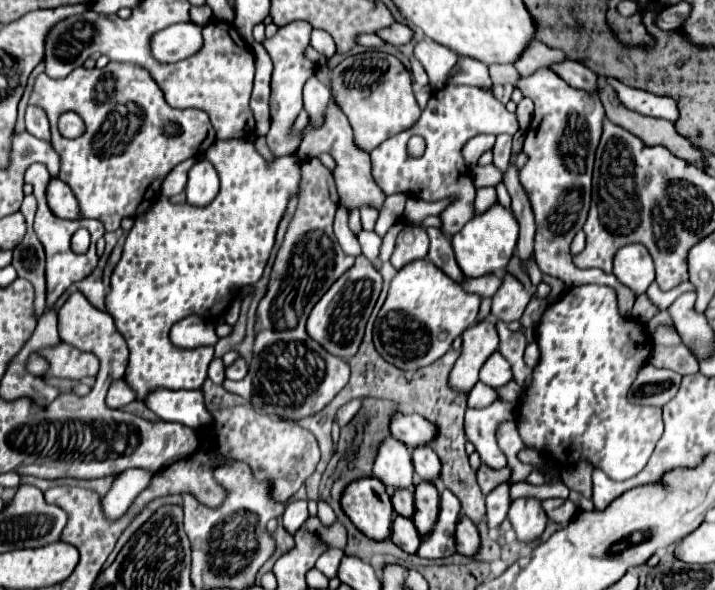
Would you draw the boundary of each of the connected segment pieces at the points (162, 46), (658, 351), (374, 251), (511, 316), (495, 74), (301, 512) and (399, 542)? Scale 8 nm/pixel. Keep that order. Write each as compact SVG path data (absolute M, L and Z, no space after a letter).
M178 22L170 28L160 30L152 38L152 54L158 62L180 62L202 48L202 26L188 22Z
M654 346L648 364L656 368L668 368L678 374L696 374L698 360L690 354L686 346Z
M360 232L358 234L358 242L362 246L362 254L376 264L378 262L378 254L380 254L380 246L382 246L382 238L376 232Z
M504 272L502 286L498 288L498 294L494 294L492 298L492 316L506 324L520 320L530 298L532 296L526 292L522 282L514 278L510 272Z
M490 66L490 76L494 84L512 84L512 86L520 78L514 66Z
M292 500L292 502L286 504L286 512L282 516L282 524L290 534L294 534L298 530L298 526L302 526L306 516L308 516L306 500Z
M404 516L394 518L390 540L408 554L416 554L420 546L420 536L418 536L418 530L414 530L414 522Z

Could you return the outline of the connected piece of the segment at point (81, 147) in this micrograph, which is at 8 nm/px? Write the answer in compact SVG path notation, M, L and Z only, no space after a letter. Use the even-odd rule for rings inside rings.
M108 62L108 66L92 70L80 66L62 80L52 80L46 74L38 76L28 104L40 106L50 120L52 146L60 156L60 178L72 188L82 218L100 220L104 228L110 232L118 230L122 218L136 218L144 214L160 198L160 186L174 166L178 166L190 156L204 154L214 144L216 134L204 110L198 108L178 110L164 100L166 98L158 88L156 80L150 76L150 72L130 62ZM130 102L138 104L140 108L130 108ZM66 110L76 112L86 124L86 132L74 140L64 138L56 128L58 116Z

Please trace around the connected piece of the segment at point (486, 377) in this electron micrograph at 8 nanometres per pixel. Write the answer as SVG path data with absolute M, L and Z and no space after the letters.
M496 350L482 366L480 370L480 380L492 388L504 386L506 382L512 380L512 370L510 370L510 362Z

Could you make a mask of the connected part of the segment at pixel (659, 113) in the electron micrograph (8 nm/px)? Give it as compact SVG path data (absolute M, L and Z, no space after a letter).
M606 78L606 82L610 86L614 86L618 98L622 100L622 104L626 108L630 108L634 112L640 112L644 116L656 116L656 118L666 118L670 122L676 122L678 108L676 108L676 102L672 98L654 96L654 94L644 92L644 90L622 86L622 82L618 82L616 78Z

